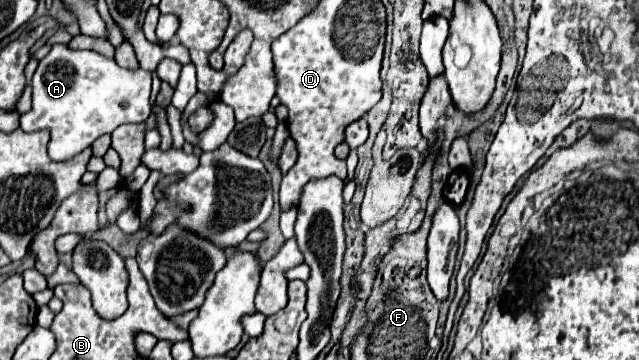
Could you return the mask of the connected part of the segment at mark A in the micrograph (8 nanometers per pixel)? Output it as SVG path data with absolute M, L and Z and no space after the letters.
M55 44L39 62L33 76L33 108L21 116L21 130L49 130L48 155L55 162L89 148L99 136L111 134L119 124L145 122L151 111L152 75L147 70L129 70L93 50L71 50Z

